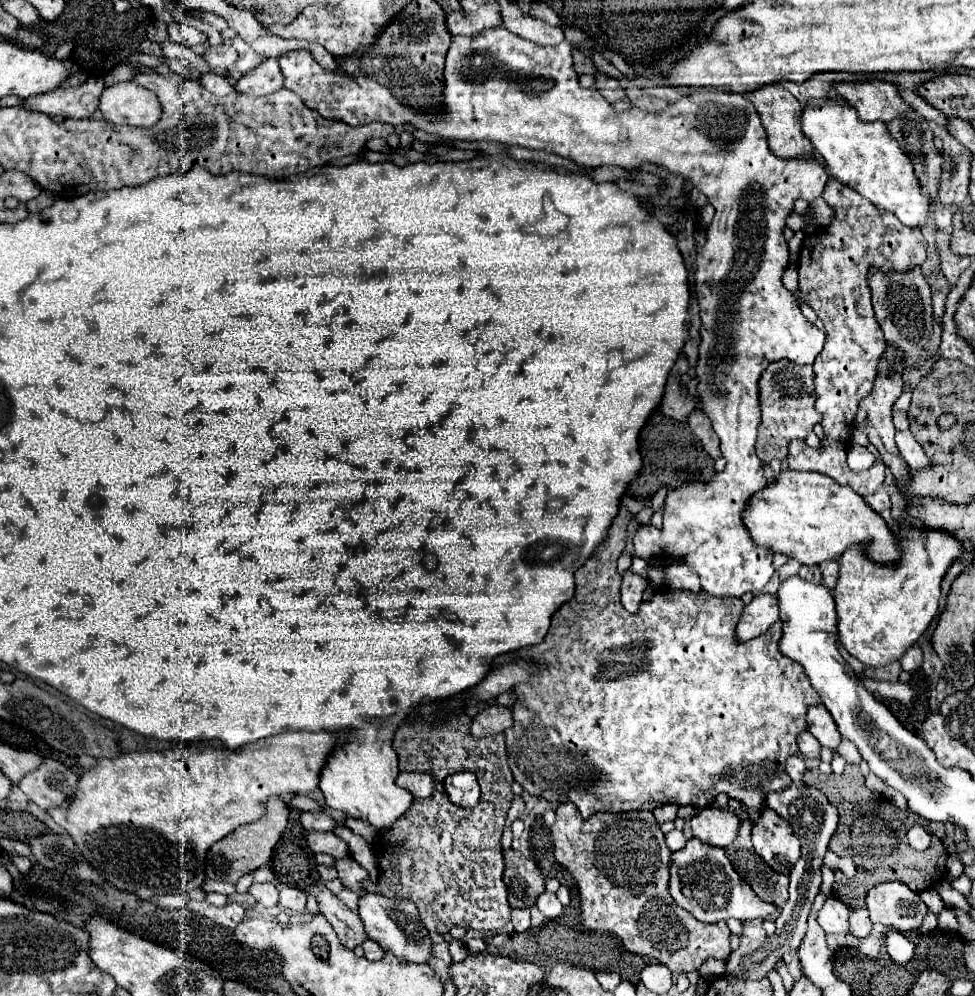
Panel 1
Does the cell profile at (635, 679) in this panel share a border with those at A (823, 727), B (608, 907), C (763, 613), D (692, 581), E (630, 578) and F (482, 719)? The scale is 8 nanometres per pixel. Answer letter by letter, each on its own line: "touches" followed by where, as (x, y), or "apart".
A: touches (806, 711)
B: touches (598, 811)
C: touches (754, 637)
D: touches (683, 588)
E: touches (623, 605)
F: touches (512, 718)

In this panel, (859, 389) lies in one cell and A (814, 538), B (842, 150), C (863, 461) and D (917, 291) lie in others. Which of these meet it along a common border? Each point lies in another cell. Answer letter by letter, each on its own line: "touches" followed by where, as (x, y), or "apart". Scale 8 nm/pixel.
A: touches (829, 477)
B: touches (873, 203)
C: touches (852, 469)
D: touches (871, 294)

